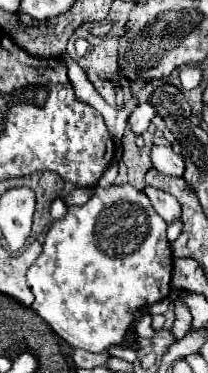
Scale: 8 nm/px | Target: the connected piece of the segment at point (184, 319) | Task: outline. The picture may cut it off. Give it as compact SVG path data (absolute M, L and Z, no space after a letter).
M172 299L172 305L174 305L174 313L176 313L172 335L174 335L174 339L182 339L190 331L192 315L190 315L190 311L184 311L186 305L180 299Z

